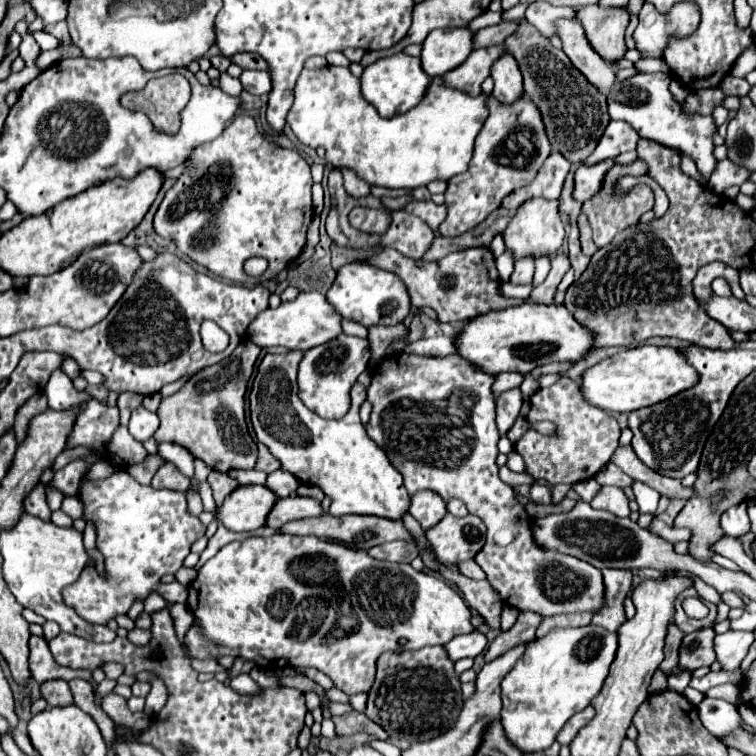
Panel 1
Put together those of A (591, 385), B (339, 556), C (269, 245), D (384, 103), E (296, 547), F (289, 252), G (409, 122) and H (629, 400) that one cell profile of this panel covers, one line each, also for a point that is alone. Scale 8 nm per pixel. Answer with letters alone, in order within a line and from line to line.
A H
B E
C F
D
G

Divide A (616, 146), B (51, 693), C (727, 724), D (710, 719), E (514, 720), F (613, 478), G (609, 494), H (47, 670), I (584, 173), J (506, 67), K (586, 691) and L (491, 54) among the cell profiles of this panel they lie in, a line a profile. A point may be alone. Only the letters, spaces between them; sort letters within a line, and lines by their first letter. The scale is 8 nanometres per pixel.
A
B
C D
E K
F
G
H
I
J
L

